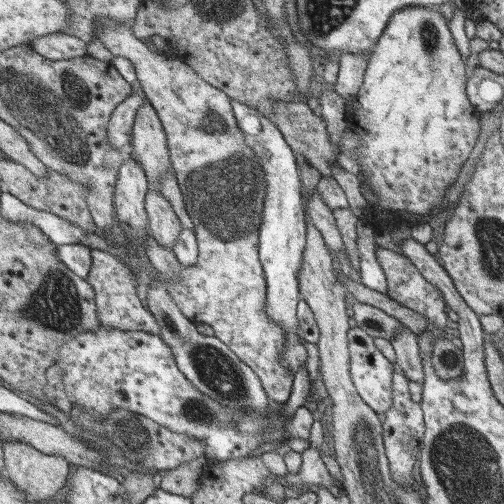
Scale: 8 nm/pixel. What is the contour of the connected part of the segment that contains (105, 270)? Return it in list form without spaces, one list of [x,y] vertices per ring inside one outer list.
[[[90,249],[91,264],[86,280],[95,290],[94,303],[96,304],[96,316],[100,326],[110,326],[118,330],[133,330],[157,335],[159,329],[151,321],[148,309],[138,303],[135,295],[136,282],[129,269],[108,252]]]

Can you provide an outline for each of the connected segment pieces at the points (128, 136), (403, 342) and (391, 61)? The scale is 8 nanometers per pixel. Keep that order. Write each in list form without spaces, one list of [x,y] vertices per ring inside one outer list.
[[[141,92],[140,94],[133,94],[129,96],[117,108],[113,109],[113,114],[109,117],[109,127],[105,132],[105,142],[111,148],[119,149],[130,143],[132,139],[133,120],[136,119],[137,109],[141,108],[143,101],[146,98]]]
[[[406,327],[399,329],[391,338],[390,344],[395,351],[395,363],[407,380],[422,384],[424,377],[416,335]]]
[[[411,5],[403,7],[395,11],[387,21],[383,32],[379,35],[378,41],[374,44],[371,53],[368,55],[366,69],[363,72],[363,81],[361,81],[359,93],[355,95],[355,99],[351,103],[351,113],[347,113],[347,118],[350,118],[350,128],[359,137],[359,147],[361,148],[361,156],[357,156],[359,168],[365,176],[366,183],[360,183],[360,188],[368,186],[378,196],[378,202],[369,202],[367,206],[373,208],[373,212],[401,212],[409,213],[414,216],[427,216],[429,210],[433,206],[437,206],[442,202],[443,192],[445,188],[455,181],[457,178],[457,170],[459,166],[467,160],[469,150],[475,146],[477,136],[479,136],[479,114],[475,112],[475,108],[471,106],[471,102],[467,102],[465,96],[465,70],[463,70],[463,62],[461,56],[453,44],[450,30],[447,30],[447,24],[441,16],[441,12],[436,7],[418,7]]]

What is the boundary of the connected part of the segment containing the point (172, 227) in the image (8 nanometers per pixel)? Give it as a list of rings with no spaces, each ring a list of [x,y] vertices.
[[[149,188],[144,209],[145,216],[148,216],[149,235],[157,244],[171,250],[182,227],[169,202],[159,192]]]

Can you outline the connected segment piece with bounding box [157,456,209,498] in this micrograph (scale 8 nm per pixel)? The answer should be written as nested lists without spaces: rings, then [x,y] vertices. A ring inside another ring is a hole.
[[[203,456],[191,462],[182,462],[175,468],[157,470],[157,474],[163,471],[159,488],[171,494],[178,494],[179,496],[190,498],[191,495],[196,494],[202,469],[208,463],[207,458]]]

